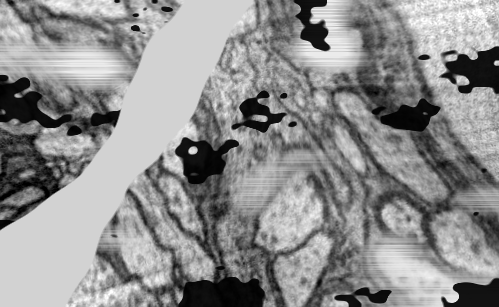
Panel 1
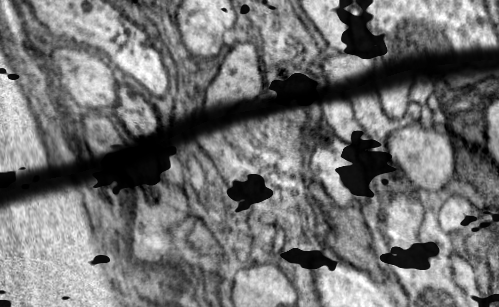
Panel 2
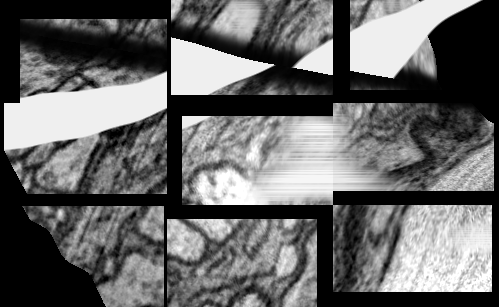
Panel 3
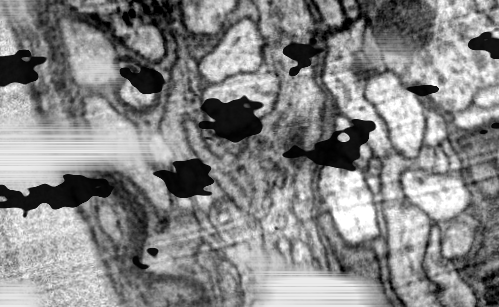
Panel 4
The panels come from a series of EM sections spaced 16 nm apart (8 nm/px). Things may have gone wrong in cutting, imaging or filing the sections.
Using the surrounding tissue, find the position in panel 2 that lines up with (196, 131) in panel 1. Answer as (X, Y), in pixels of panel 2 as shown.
(323, 176)

